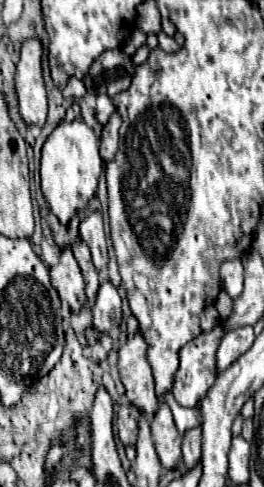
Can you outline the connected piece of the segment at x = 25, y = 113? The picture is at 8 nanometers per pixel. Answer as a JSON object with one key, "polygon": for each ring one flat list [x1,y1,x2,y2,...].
{"polygon":[[26,40,22,44,22,56,16,66,16,96,18,110,26,124,44,126,48,102,42,80,42,44,40,40]]}

